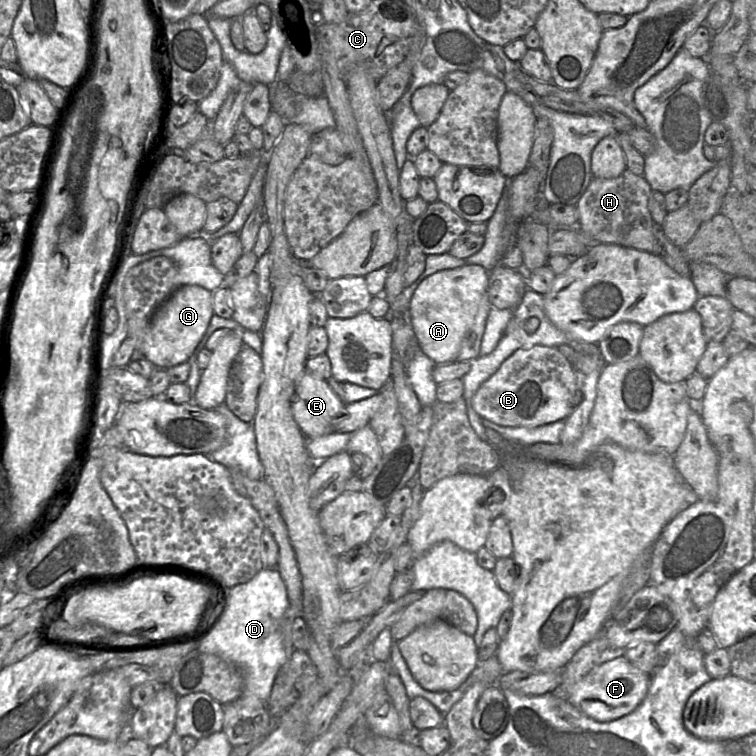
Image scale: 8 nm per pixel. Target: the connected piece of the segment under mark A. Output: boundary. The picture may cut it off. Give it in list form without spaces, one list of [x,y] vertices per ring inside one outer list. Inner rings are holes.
[[[479,265],[436,272],[426,278],[415,290],[410,303],[411,324],[420,349],[437,365],[456,361],[461,343],[473,324],[479,305],[487,297],[489,273]]]

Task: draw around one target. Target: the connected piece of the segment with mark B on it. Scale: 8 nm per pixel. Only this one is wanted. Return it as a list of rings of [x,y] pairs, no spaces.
[[[554,346],[517,350],[472,398],[472,408],[482,419],[502,427],[534,428],[565,420],[578,403],[575,370],[567,357]]]

